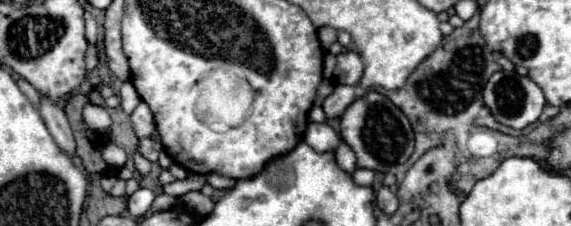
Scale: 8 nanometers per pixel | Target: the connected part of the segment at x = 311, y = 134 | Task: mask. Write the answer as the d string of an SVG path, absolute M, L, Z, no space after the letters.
M309 123L305 131L305 143L311 145L315 151L331 151L337 149L339 135L327 123Z

